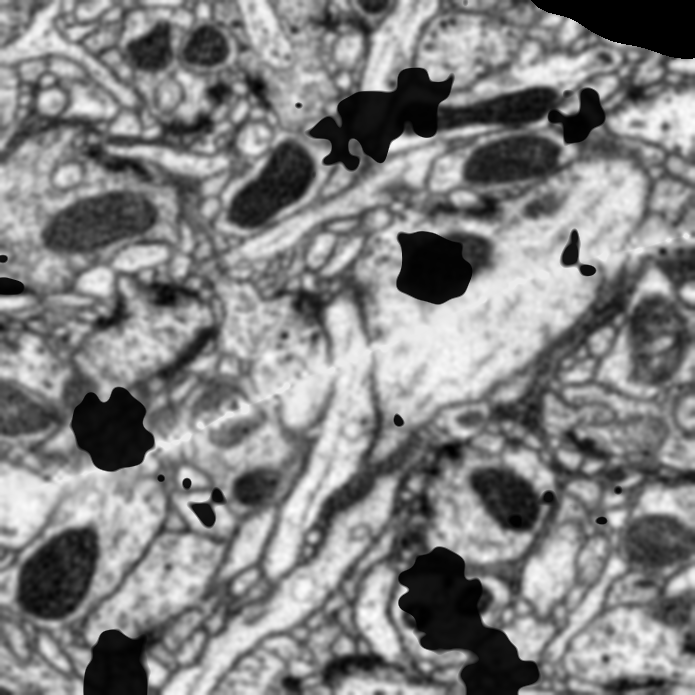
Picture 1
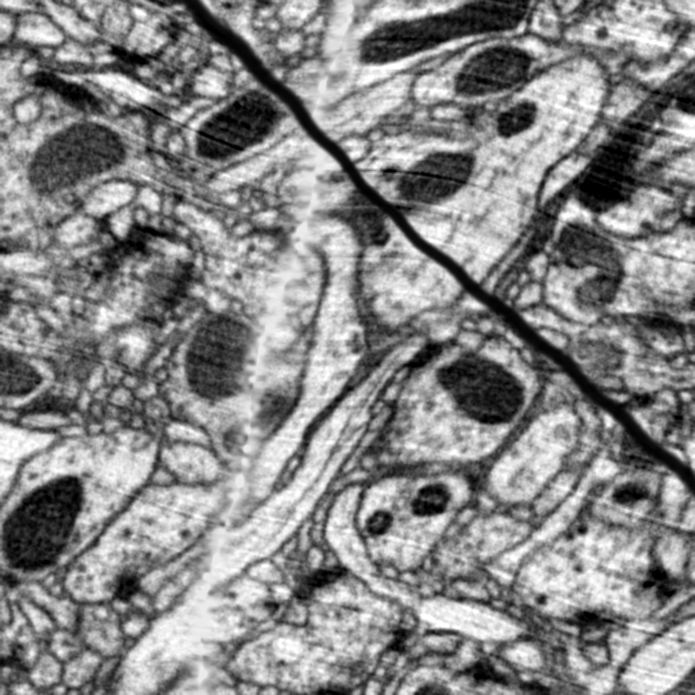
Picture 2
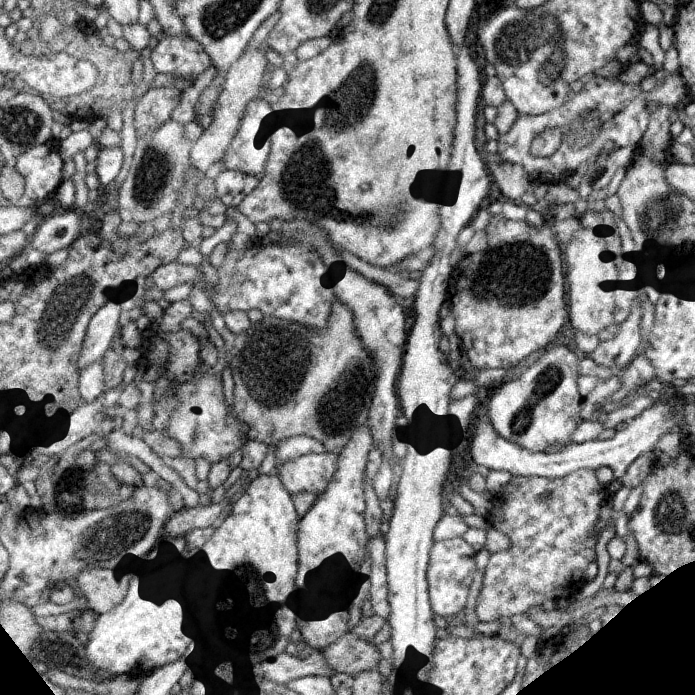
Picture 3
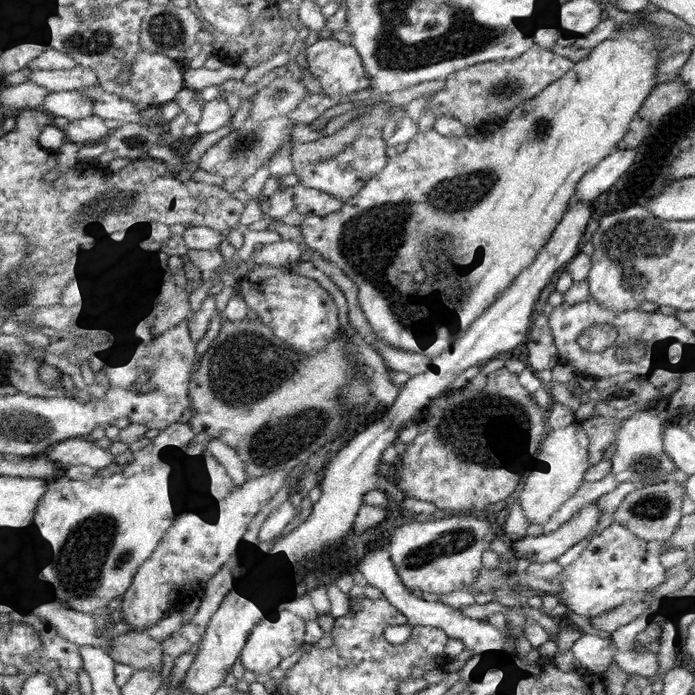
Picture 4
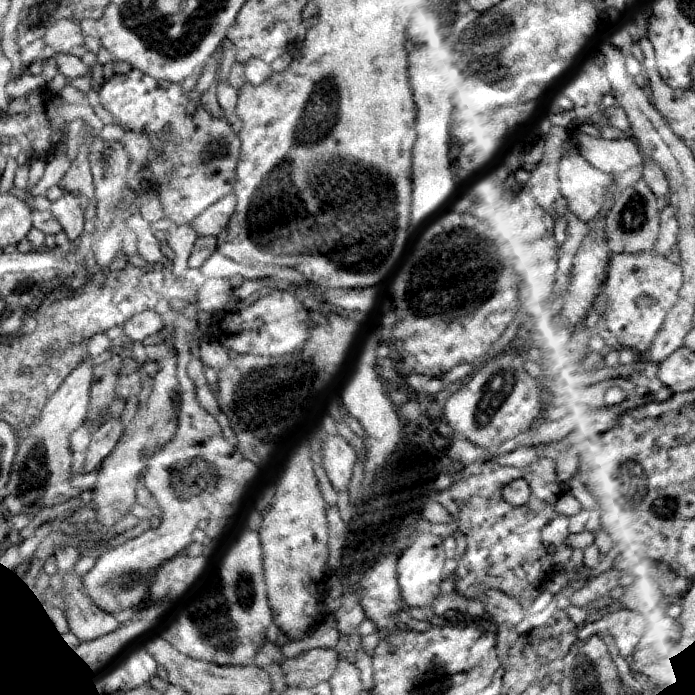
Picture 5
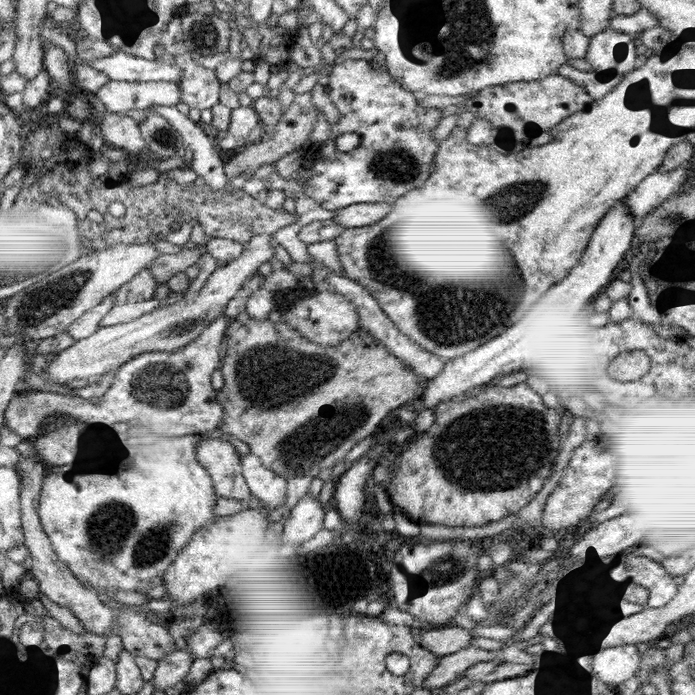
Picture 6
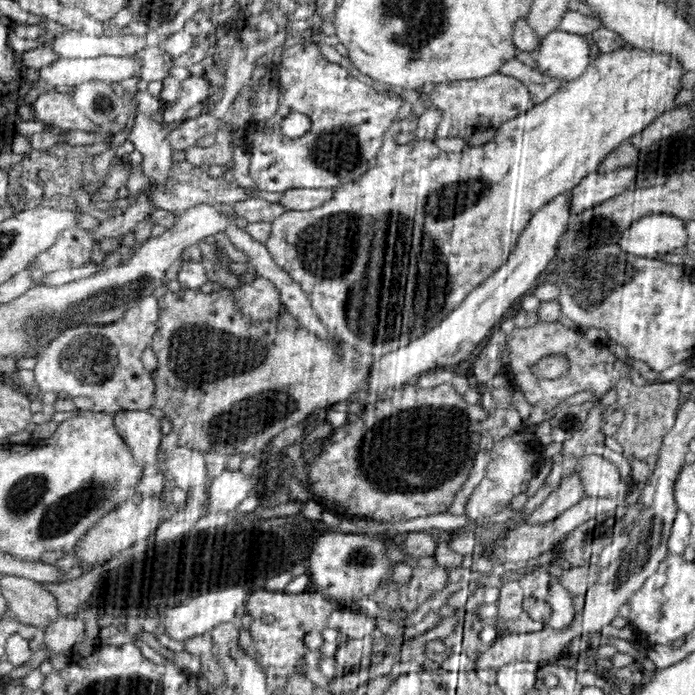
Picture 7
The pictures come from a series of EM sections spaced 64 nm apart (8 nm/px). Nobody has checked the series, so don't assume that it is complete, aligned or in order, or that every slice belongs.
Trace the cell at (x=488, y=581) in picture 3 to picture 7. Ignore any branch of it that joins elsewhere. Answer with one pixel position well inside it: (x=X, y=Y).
(x=278, y=648)

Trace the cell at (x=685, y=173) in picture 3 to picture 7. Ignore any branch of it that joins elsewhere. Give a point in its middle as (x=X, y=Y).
(x=602, y=478)

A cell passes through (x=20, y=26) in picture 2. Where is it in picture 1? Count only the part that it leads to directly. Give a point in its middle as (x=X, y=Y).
(x=88, y=103)

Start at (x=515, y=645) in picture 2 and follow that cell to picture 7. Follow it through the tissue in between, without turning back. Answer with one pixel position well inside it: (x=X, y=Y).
(x=516, y=680)

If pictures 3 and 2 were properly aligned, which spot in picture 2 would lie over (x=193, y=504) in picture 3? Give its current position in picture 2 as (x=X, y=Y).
(x=81, y=400)

